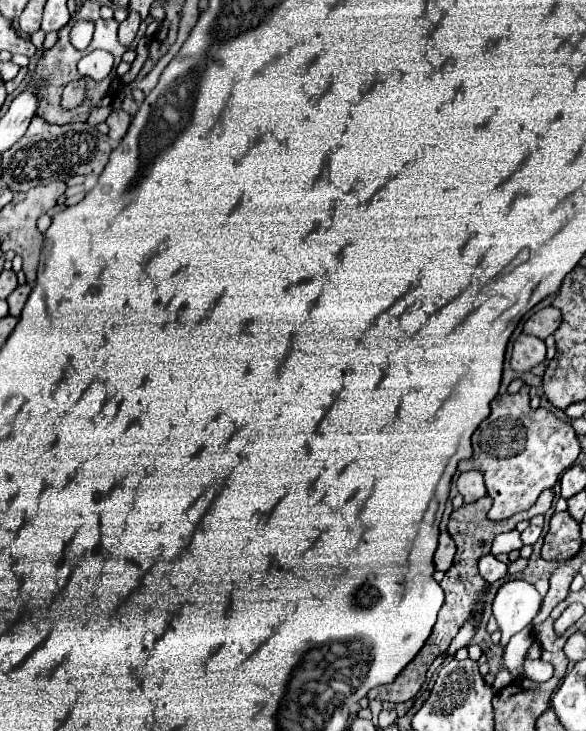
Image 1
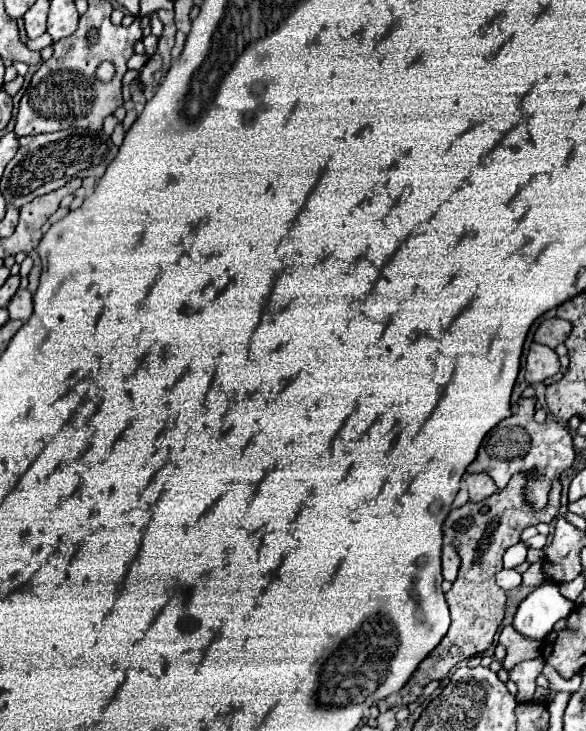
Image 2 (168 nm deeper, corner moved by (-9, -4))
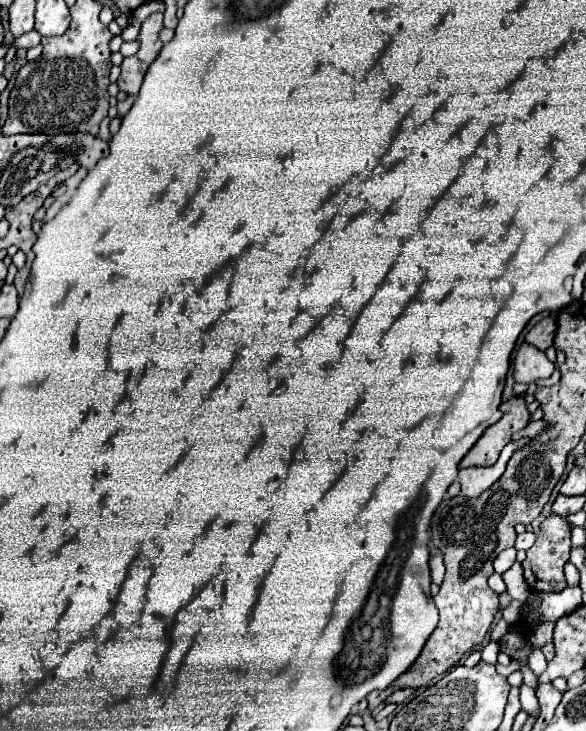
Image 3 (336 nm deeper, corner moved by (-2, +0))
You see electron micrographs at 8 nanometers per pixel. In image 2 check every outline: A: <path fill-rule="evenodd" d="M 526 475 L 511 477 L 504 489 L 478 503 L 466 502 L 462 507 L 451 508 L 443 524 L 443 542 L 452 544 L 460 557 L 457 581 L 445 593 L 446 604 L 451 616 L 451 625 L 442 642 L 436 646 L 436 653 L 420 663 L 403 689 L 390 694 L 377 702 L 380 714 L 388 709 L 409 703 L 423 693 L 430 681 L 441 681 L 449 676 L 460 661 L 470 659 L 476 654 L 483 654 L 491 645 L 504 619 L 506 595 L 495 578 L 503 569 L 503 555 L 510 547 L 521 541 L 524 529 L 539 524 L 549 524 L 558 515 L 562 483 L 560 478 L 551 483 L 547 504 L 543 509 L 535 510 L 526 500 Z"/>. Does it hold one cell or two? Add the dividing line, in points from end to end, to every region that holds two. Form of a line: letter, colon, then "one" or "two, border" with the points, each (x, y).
A: one

